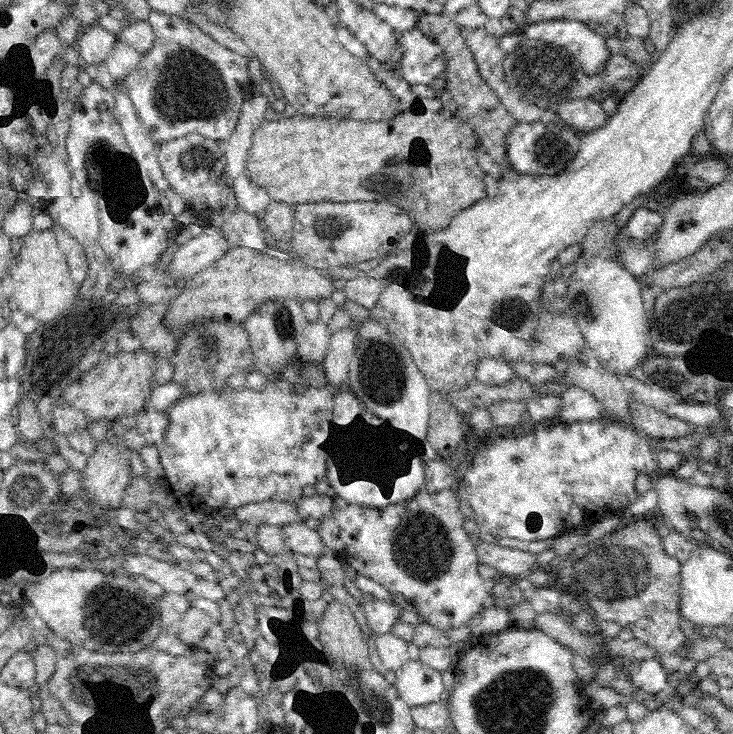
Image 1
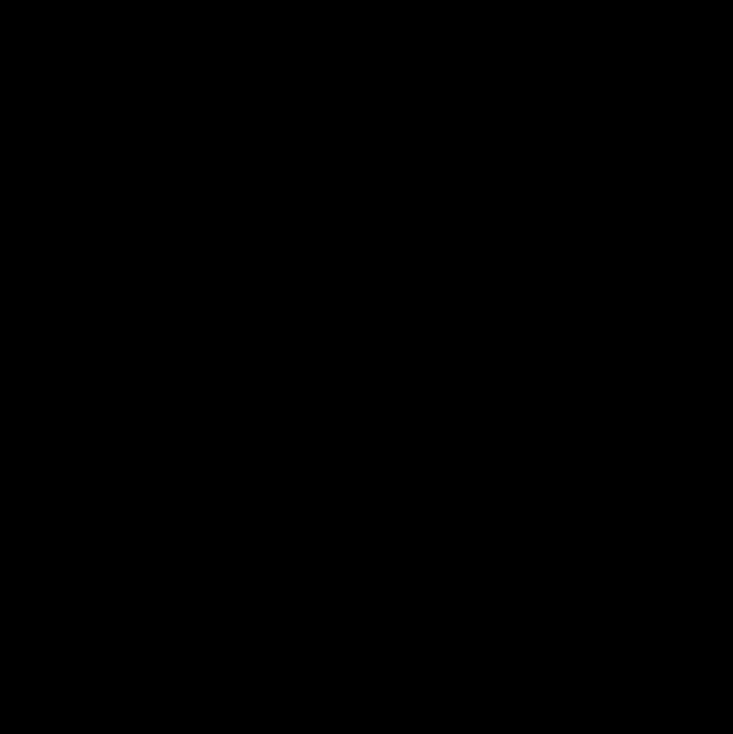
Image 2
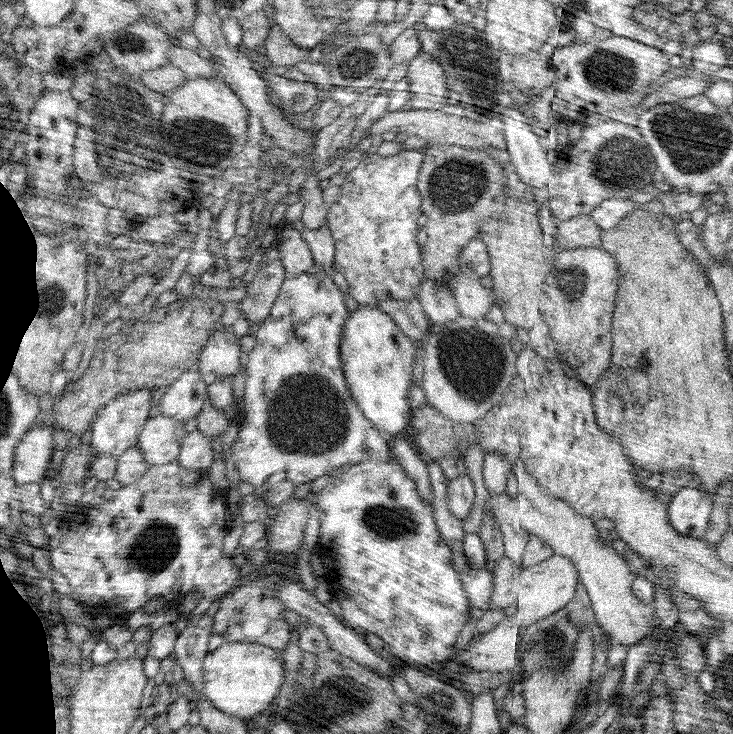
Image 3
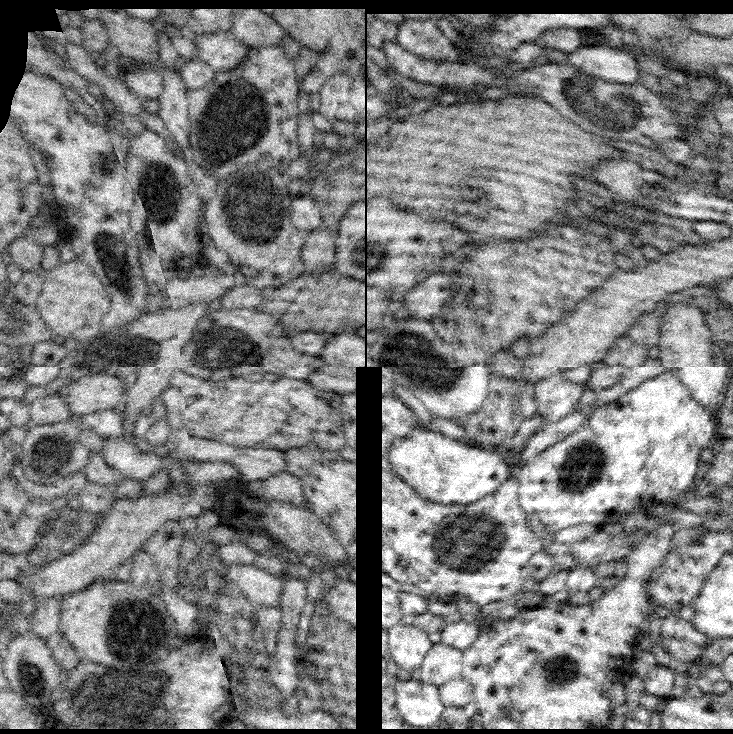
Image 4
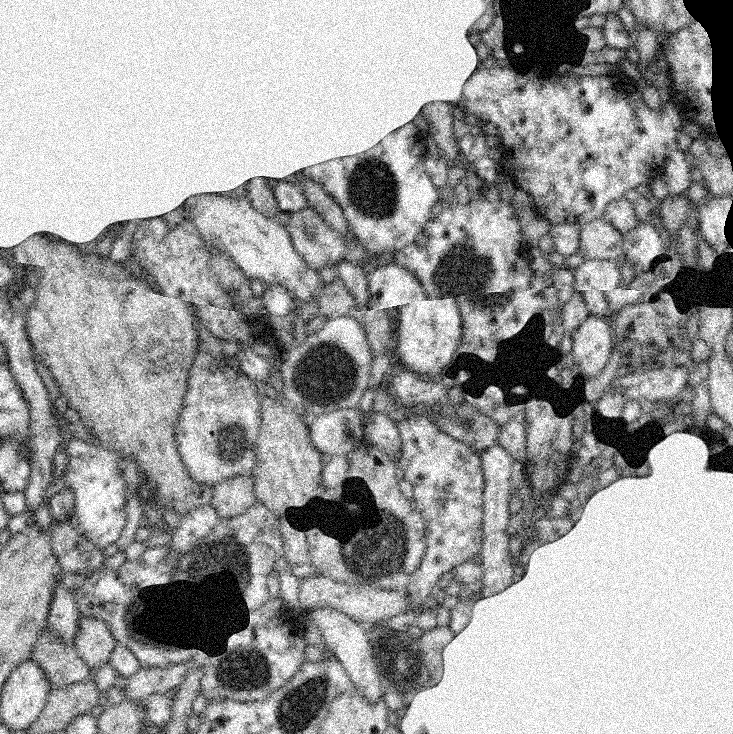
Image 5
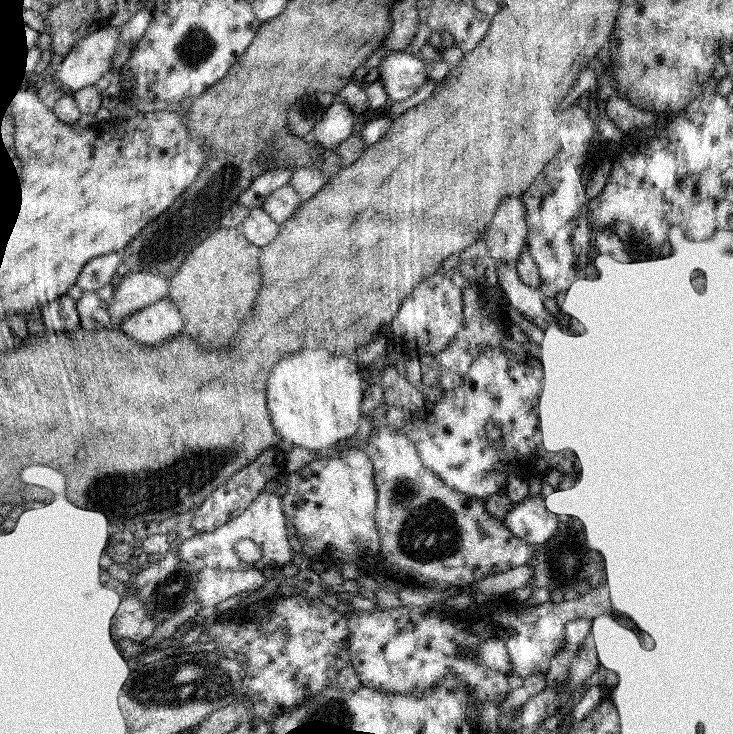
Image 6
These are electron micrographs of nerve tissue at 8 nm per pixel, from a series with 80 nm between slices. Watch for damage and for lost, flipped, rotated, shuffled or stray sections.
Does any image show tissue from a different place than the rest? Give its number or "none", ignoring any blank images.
6

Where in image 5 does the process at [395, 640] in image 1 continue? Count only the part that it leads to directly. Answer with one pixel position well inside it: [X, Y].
[596, 281]

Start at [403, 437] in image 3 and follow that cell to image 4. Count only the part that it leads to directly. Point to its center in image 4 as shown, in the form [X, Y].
[540, 440]

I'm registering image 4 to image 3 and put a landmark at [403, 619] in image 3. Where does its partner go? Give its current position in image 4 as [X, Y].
[673, 435]

